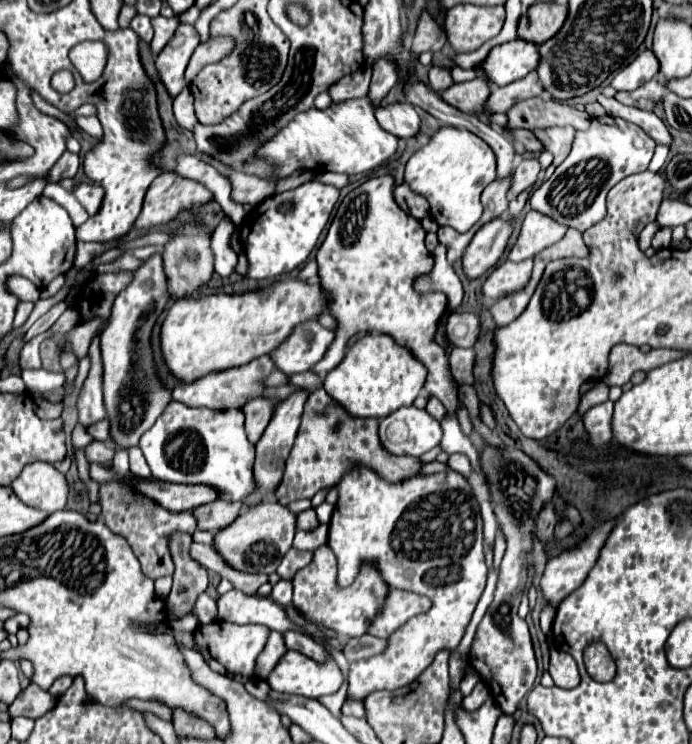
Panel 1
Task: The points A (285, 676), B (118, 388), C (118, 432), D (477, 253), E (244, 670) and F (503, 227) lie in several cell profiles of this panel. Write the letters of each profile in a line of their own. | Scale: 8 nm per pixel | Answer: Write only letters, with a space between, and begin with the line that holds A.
A
B C
D F
E

